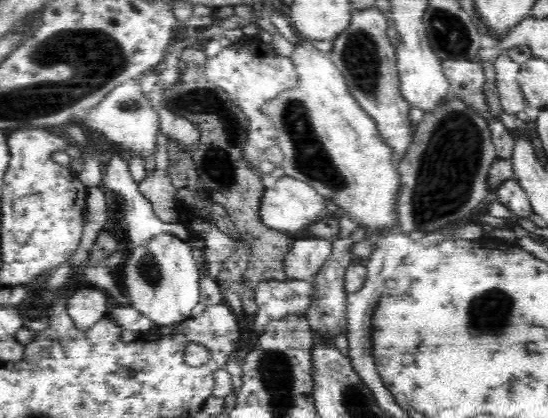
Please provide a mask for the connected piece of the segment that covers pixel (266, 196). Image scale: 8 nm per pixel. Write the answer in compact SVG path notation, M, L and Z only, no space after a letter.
M286 175L277 179L274 186L264 190L260 197L258 212L264 225L277 229L279 232L295 235L315 223L319 217L323 216L325 209L327 209L325 198L319 195L318 190L313 189L313 186L307 182Z

